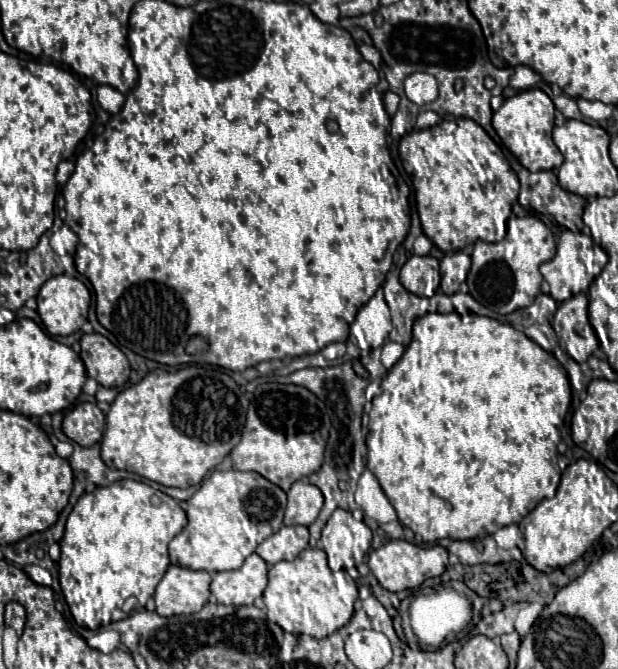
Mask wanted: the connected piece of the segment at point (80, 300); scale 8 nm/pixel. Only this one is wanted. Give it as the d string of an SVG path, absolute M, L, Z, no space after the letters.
M70 276L50 278L38 292L38 314L52 336L68 336L88 320L90 290Z

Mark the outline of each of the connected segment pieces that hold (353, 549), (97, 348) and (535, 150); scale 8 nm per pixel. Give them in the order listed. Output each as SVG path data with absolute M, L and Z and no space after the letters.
M336 508L322 530L322 550L328 554L332 570L348 570L364 560L372 542L370 528L356 522L352 512Z
M84 334L80 340L82 360L90 378L106 388L120 388L130 378L128 358L102 334Z
M530 88L514 94L512 98L506 98L500 110L494 112L492 116L492 126L504 146L520 160L524 168L530 172L538 170L554 170L562 164L562 154L558 152L554 140L552 140L552 128L554 128L554 104L552 100L540 90L540 88Z

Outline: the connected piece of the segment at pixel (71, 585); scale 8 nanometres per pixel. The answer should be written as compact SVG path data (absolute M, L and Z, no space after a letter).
M120 480L110 486L98 488L92 494L84 494L68 516L66 532L60 540L62 558L58 562L60 586L76 624L96 630L100 626L108 626L110 622L126 618L126 614L122 612L122 604L128 596L136 596L142 608L146 600L154 594L156 584L162 580L164 572L170 566L168 542L176 534L180 534L184 526L186 514L180 508L178 500L138 480Z

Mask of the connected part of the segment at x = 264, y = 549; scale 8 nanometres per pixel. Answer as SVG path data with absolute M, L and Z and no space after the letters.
M282 526L256 548L256 554L262 556L270 566L282 560L294 560L302 550L308 548L308 538L306 526Z

